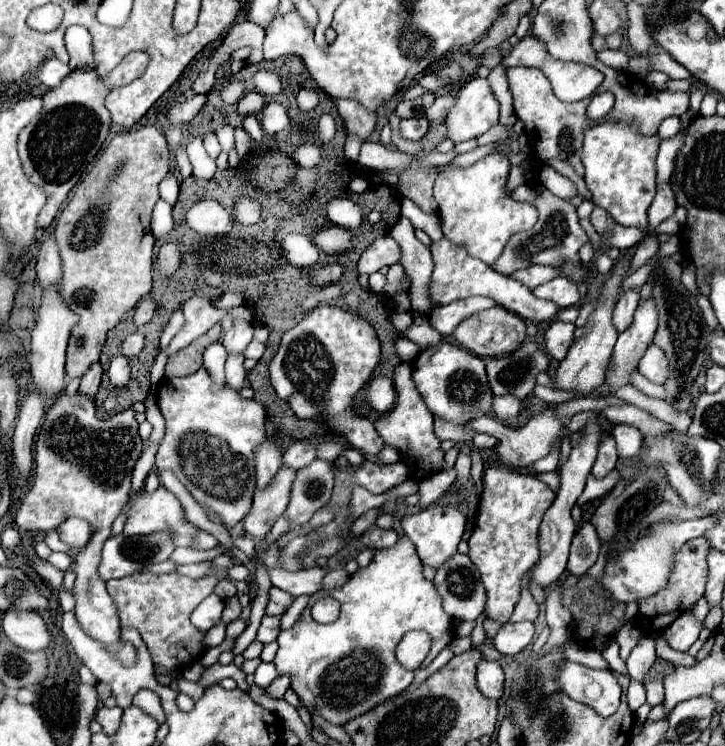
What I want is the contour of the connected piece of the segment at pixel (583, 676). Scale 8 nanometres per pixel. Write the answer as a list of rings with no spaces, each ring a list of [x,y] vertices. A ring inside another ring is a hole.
[[[563,660],[555,668],[555,682],[573,700],[591,706],[603,718],[615,714],[620,704],[621,686],[609,670],[593,670]]]

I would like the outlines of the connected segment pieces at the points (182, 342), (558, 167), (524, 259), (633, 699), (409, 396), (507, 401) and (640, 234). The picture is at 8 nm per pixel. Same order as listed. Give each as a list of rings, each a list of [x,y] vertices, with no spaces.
[[[193,294],[183,306],[181,306],[183,314],[185,314],[185,324],[179,330],[179,334],[171,340],[167,352],[169,356],[173,356],[177,350],[189,346],[193,340],[197,340],[199,336],[203,336],[215,322],[221,322],[225,316],[225,310],[213,308],[211,302],[207,298],[201,298],[197,294]]]
[[[554,159],[550,161],[550,164],[553,164],[553,169],[560,173],[561,175],[568,177],[574,184],[577,185],[578,193],[584,197],[586,200],[591,200],[591,193],[588,191],[585,181],[582,177],[578,176],[573,168],[563,162],[563,160]]]
[[[525,182],[521,186],[517,186],[513,192],[511,192],[511,198],[513,200],[523,200],[523,202],[531,202],[533,206],[537,206],[539,210],[539,220],[535,224],[535,228],[531,228],[529,232],[519,232],[515,234],[503,254],[499,256],[499,260],[493,264],[493,268],[499,272],[499,274],[511,274],[515,270],[521,270],[521,268],[527,268],[531,264],[547,264],[547,266],[561,266],[565,260],[571,260],[571,262],[579,262],[579,248],[587,242],[587,234],[585,230],[581,228],[579,224],[579,216],[577,216],[577,208],[551,194],[543,184],[539,182]]]
[[[631,680],[629,684],[629,690],[627,690],[627,702],[629,702],[629,708],[635,712],[639,706],[645,704],[645,688],[641,682],[635,682]]]
[[[411,364],[395,366],[395,376],[393,376],[395,392],[397,392],[395,406],[387,416],[379,416],[373,424],[375,424],[375,430],[381,434],[383,442],[399,450],[401,462],[405,462],[409,468],[409,480],[421,482],[441,472],[445,466],[445,460],[443,460],[441,440],[433,432],[433,414],[427,410],[427,406],[423,406],[423,398],[419,398],[419,392],[411,382],[411,374],[413,374]]]
[[[513,394],[495,396],[493,410],[495,410],[495,416],[497,416],[499,420],[517,418],[517,416],[519,416],[519,410],[521,410],[521,400],[519,400],[519,398],[515,398]]]
[[[615,224],[615,228],[613,228],[611,234],[609,234],[609,242],[611,242],[611,246],[623,250],[623,248],[631,248],[631,246],[635,246],[635,244],[641,242],[647,234],[649,234],[647,230],[639,230],[639,228],[631,228],[631,226]]]

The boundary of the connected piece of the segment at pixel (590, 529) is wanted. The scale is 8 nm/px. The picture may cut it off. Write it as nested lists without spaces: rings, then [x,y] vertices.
[[[581,522],[579,530],[575,532],[573,544],[571,544],[571,554],[569,554],[569,564],[567,570],[575,576],[585,574],[597,560],[599,554],[599,536],[595,526],[591,526],[591,522]]]

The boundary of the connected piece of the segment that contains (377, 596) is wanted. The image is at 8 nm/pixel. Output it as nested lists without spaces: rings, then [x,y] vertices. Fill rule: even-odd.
[[[403,536],[395,546],[377,550],[373,562],[365,568],[359,568],[353,576],[349,576],[349,580],[343,586],[329,592],[313,594],[309,606],[303,610],[295,626],[279,634],[277,638],[279,650],[273,664],[279,676],[291,678],[291,688],[295,690],[295,694],[305,706],[313,708],[315,714],[319,714],[331,724],[345,724],[347,720],[363,716],[365,712],[373,710],[381,702],[401,694],[413,682],[413,670],[405,670],[395,656],[395,648],[399,640],[409,630],[425,630],[433,640],[431,650],[421,664],[423,668],[429,666],[431,660],[455,638],[453,618],[449,618],[449,614],[443,610],[443,602],[433,582],[425,580],[423,564],[419,562],[413,542],[407,536]],[[323,596],[331,596],[341,602],[341,614],[333,624],[317,624],[311,618],[311,604]]]

